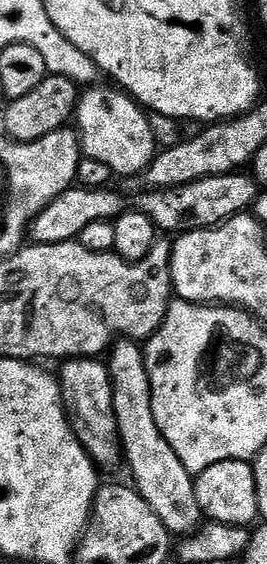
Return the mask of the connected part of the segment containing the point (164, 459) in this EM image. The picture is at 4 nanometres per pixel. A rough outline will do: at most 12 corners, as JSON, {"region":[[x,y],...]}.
{"region":[[108,353],[137,493],[174,537],[202,527],[195,476],[155,422],[145,353]]}

